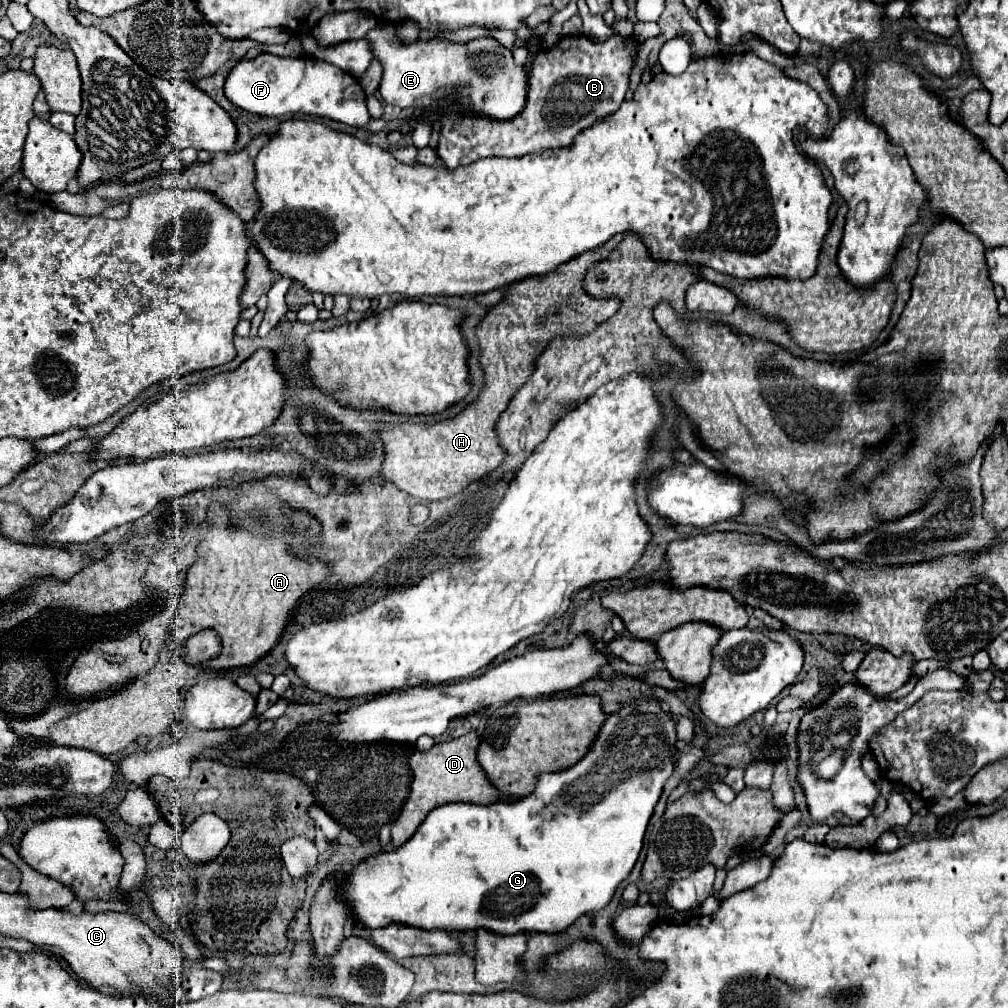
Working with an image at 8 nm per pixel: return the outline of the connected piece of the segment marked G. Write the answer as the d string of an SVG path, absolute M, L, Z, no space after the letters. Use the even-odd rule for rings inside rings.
M647 698L635 704L621 704L619 712L609 714L599 730L599 736L591 744L589 752L573 766L565 768L563 772L547 772L537 778L537 784L533 792L525 798L519 798L515 802L493 802L487 806L477 804L443 804L427 814L423 824L417 828L411 840L407 840L401 848L395 848L391 852L383 852L377 856L371 856L363 860L349 876L343 886L343 896L353 908L357 920L367 928L381 928L391 922L401 922L407 926L417 926L423 930L447 930L447 932L465 932L465 930L477 930L487 928L491 932L499 934L517 934L517 932L561 932L569 928L579 916L587 912L597 912L609 904L613 898L617 886L629 876L633 870L639 852L643 848L643 836L645 828L653 816L653 810L661 798L665 782L671 778L677 762L677 732L675 732L675 720L671 714L663 712L661 702L657 698ZM581 798L595 798L595 804L589 810L579 810Z

